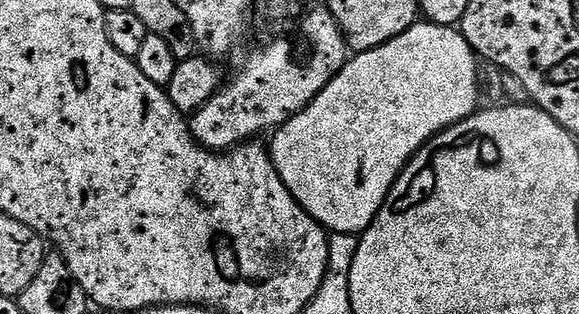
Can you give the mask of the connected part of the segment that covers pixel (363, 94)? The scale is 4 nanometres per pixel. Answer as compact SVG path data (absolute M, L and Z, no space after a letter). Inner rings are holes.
M418 23L411 26L403 35L375 47L371 51L363 51L356 55L350 56L345 66L315 95L315 99L303 111L288 117L282 125L277 126L272 134L273 142L268 142L267 148L269 154L273 156L275 171L279 171L279 179L291 191L291 195L299 204L303 206L308 213L316 219L330 234L334 233L351 233L360 235L364 233L365 228L373 222L375 215L379 215L379 207L387 199L395 179L405 169L405 164L421 150L435 134L441 133L444 129L450 129L455 123L467 119L471 114L477 112L479 108L479 58L474 53L472 47L467 43L465 36L461 34L460 28L451 25L430 25L428 23Z

